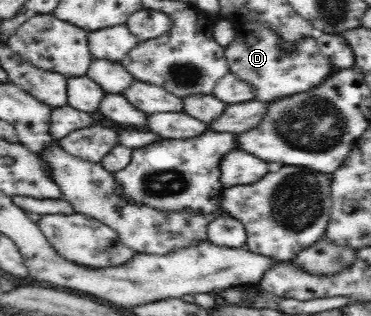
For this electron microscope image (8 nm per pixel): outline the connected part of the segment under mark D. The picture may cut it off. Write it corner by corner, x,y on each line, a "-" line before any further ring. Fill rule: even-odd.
257,21
241,24
237,28
236,39
225,47
225,59
231,68
229,72
251,84
255,90
255,99
266,103
318,88
334,71
329,59
320,53
313,38
301,42
296,49
285,52
285,49
279,47
275,29
271,29
267,23

